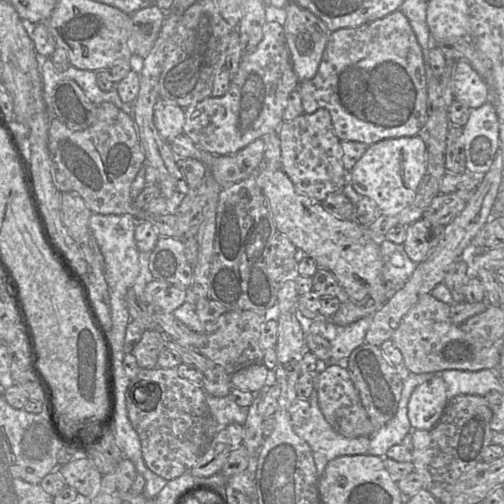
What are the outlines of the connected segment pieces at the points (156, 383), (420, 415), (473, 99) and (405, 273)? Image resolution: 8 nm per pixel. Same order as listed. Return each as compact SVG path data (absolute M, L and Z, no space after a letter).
M140 368L136 377L130 379L126 407L129 420L139 435L146 465L167 481L190 472L219 430L210 413L203 387L181 377L176 368Z
M434 376L418 385L408 403L408 419L413 429L429 430L441 418L449 401L442 376Z
M458 61L454 71L453 93L455 100L476 109L489 99L489 86L468 62Z
M389 240L381 241L380 253L384 282L388 287L401 287L415 271L417 264L407 256L401 244Z

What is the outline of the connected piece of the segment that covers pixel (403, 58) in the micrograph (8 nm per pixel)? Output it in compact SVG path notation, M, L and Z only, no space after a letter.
M400 9L359 27L330 32L315 76L300 82L298 90L303 113L311 114L320 108L328 110L340 141L371 145L388 138L415 136L427 122L427 77L422 49Z

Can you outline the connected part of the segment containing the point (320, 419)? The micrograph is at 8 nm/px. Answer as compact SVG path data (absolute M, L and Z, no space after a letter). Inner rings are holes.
M315 389L309 398L309 403L309 419L302 426L294 427L294 431L310 446L319 480L331 460L344 455L367 454L370 437L347 438L337 433L320 410Z

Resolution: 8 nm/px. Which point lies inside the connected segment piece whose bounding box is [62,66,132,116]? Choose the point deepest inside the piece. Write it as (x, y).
(86, 79)

